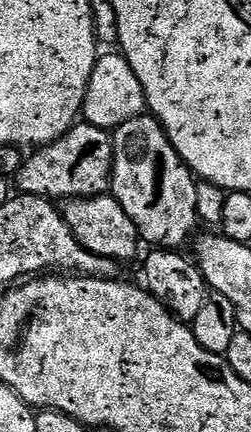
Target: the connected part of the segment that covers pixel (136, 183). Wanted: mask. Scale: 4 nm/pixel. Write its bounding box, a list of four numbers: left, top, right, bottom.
[110,116,200,248]

